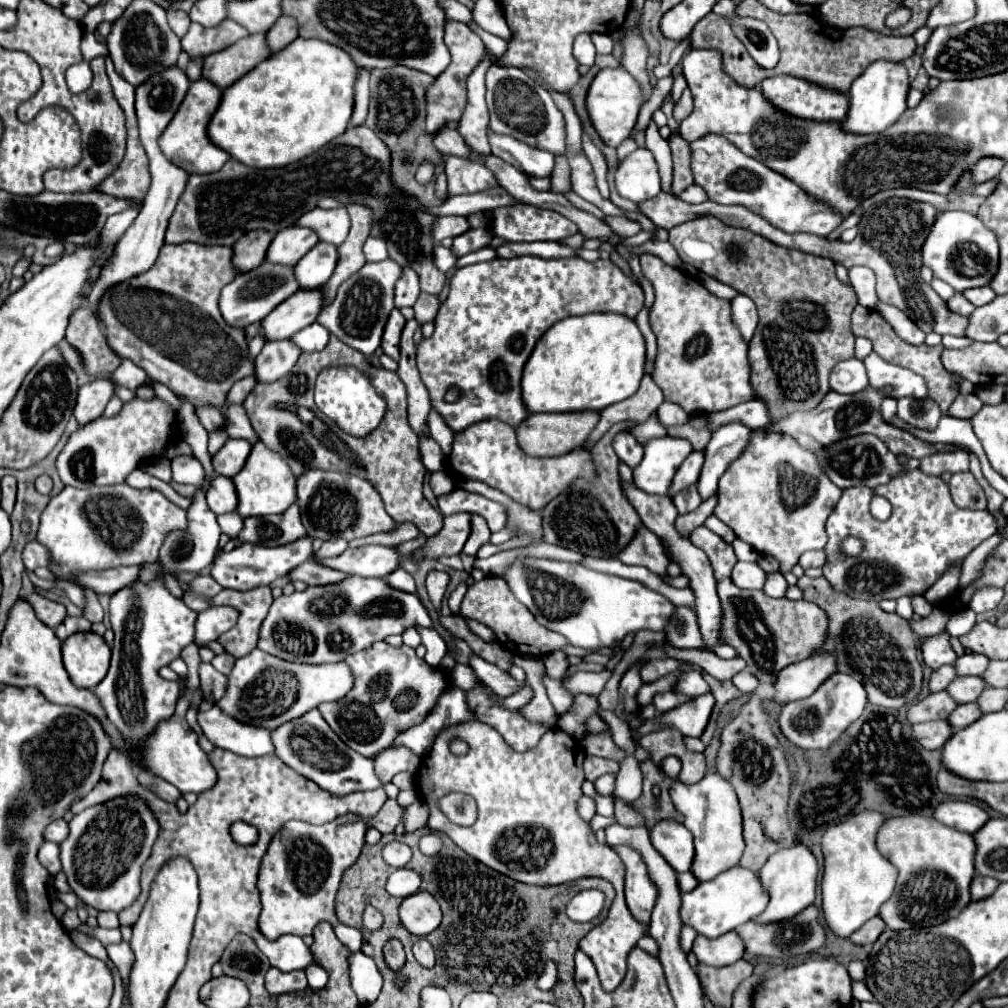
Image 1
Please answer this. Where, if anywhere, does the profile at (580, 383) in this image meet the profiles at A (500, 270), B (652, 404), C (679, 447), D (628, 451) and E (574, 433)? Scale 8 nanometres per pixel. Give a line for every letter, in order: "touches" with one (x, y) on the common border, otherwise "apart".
A: touches (546, 331)
B: touches (628, 397)
C: apart
D: apart
E: touches (564, 411)

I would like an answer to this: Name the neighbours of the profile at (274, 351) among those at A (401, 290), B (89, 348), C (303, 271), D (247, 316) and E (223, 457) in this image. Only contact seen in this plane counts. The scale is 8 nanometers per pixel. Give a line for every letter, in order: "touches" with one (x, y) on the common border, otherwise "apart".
A: apart
B: apart
C: apart
D: apart
E: apart

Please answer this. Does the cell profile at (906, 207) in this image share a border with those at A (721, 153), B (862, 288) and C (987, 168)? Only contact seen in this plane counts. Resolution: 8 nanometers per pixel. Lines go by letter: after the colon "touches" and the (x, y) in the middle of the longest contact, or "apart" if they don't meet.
A: touches (767, 220)
B: touches (872, 272)
C: apart

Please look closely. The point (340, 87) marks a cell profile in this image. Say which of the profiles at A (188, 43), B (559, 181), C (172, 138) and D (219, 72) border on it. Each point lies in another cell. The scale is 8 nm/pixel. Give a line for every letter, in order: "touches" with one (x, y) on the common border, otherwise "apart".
A: apart
B: apart
C: touches (207, 126)
D: touches (246, 73)

